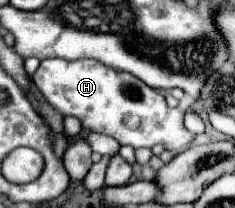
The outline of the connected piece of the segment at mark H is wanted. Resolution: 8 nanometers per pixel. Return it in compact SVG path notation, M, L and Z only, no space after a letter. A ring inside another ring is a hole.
M43 59L33 75L33 83L37 89L41 89L41 95L47 99L47 103L63 117L77 117L83 129L109 135L121 145L139 149L163 143L167 151L179 153L193 139L183 125L183 113L179 109L167 107L161 93L129 73L101 65L101 61Z

